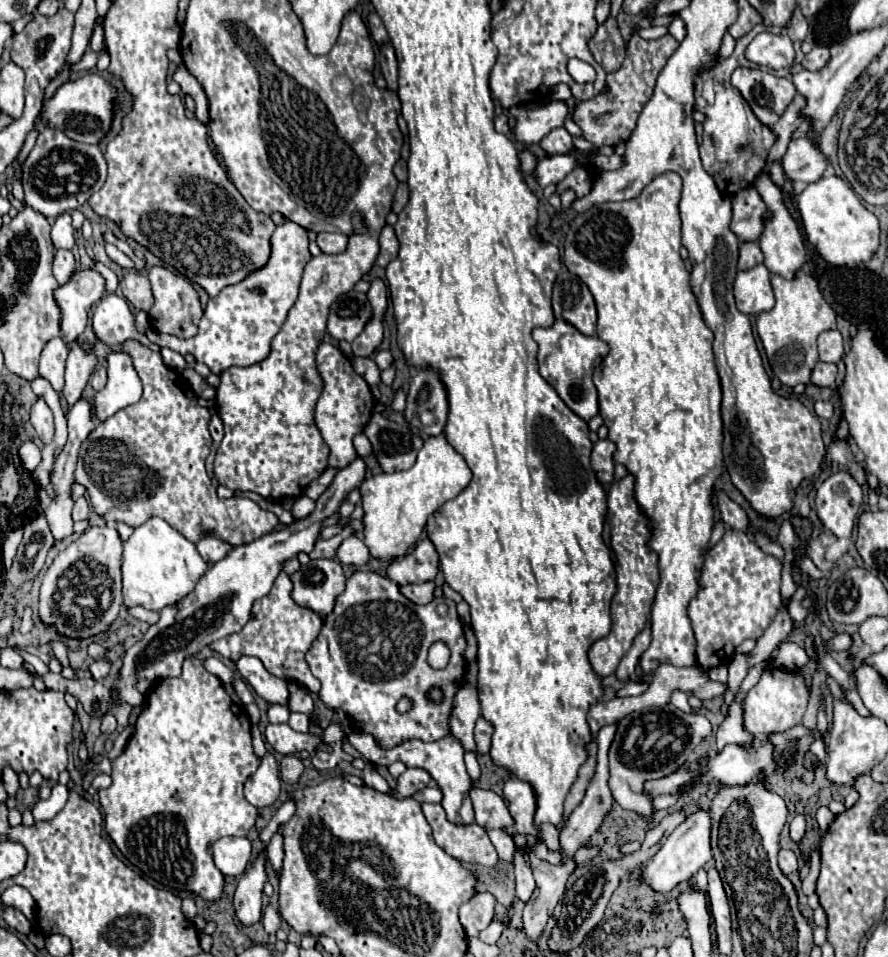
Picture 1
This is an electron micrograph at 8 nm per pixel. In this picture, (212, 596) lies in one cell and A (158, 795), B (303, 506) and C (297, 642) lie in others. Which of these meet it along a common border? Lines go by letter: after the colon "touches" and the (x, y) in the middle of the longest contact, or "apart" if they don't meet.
A: touches (181, 669)
B: touches (309, 513)
C: touches (251, 613)

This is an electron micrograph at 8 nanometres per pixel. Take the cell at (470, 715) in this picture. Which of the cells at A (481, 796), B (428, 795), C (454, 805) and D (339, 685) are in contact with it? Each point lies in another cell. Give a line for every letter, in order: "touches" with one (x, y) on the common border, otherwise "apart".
A: apart
B: apart
C: touches (458, 741)
D: touches (451, 710)

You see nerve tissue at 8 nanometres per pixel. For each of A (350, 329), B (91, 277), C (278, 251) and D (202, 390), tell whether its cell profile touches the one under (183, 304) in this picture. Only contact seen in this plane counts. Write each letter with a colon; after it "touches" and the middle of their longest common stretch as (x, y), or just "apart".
A: apart
B: apart
C: touches (175, 335)
D: apart

